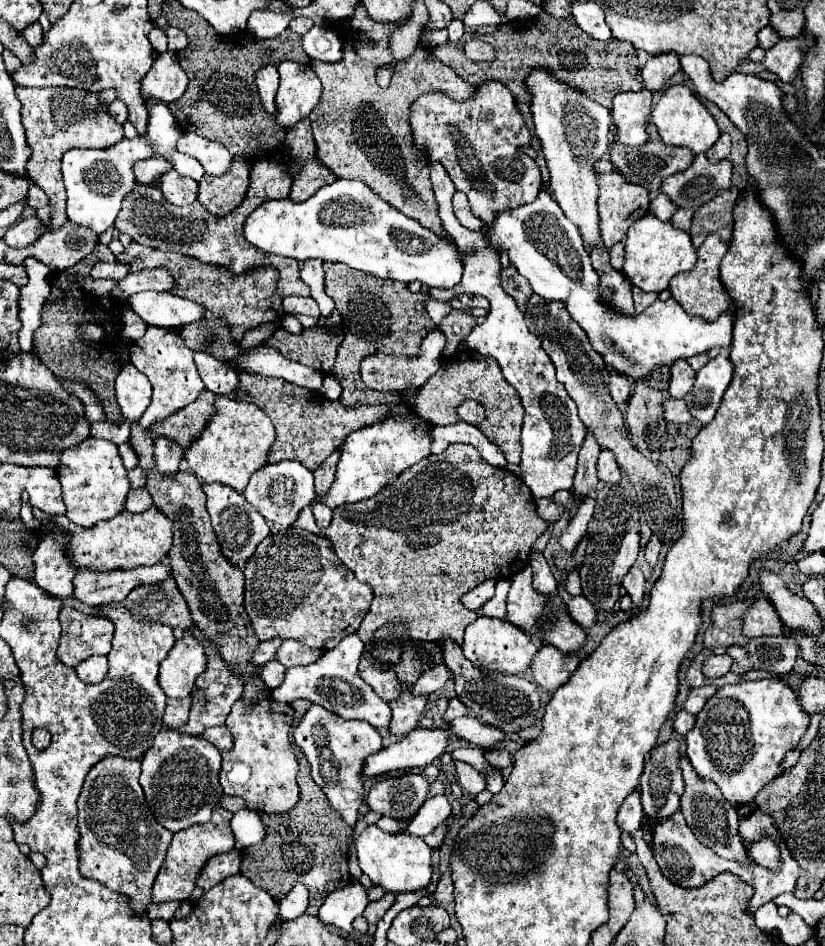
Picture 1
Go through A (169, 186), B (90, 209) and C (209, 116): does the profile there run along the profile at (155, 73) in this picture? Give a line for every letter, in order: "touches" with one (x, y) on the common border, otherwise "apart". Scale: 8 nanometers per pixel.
A: apart
B: touches (157, 98)
C: touches (185, 74)

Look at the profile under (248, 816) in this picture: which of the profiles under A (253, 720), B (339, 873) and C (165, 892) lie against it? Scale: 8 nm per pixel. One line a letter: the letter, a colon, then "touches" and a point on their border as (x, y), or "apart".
A: touches (252, 809)
B: touches (264, 836)
C: touches (230, 822)

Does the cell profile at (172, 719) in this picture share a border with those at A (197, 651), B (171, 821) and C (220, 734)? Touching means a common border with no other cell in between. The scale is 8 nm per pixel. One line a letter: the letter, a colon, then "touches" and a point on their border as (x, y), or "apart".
A: touches (178, 698)
B: touches (172, 728)
C: apart

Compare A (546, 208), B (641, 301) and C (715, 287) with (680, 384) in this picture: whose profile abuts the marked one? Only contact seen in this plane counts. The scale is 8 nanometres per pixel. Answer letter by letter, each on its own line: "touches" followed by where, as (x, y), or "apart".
A: touches (676, 360)
B: apart
C: apart

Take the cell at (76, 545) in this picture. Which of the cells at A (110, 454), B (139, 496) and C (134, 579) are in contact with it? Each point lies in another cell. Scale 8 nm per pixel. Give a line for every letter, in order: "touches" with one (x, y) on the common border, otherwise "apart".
A: touches (94, 524)
B: touches (137, 512)
C: touches (119, 569)

